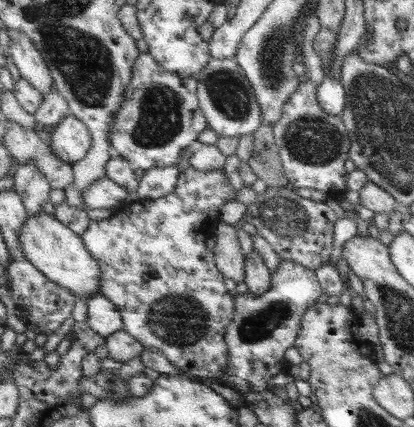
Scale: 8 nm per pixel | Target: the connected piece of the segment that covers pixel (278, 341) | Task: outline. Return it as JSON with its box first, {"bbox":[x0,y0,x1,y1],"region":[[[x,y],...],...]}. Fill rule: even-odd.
{"bbox":[226,260,323,390],"region":[[[287,260],[281,263],[281,268],[272,273],[273,286],[263,295],[251,292],[239,294],[236,297],[237,316],[228,328],[226,339],[230,348],[230,370],[251,384],[252,390],[265,390],[267,384],[273,376],[288,372],[292,367],[287,361],[287,350],[296,346],[297,339],[300,338],[304,316],[307,311],[315,306],[317,300],[323,296],[323,287],[315,277],[315,269],[307,268],[304,264],[299,264],[296,260]]]}

